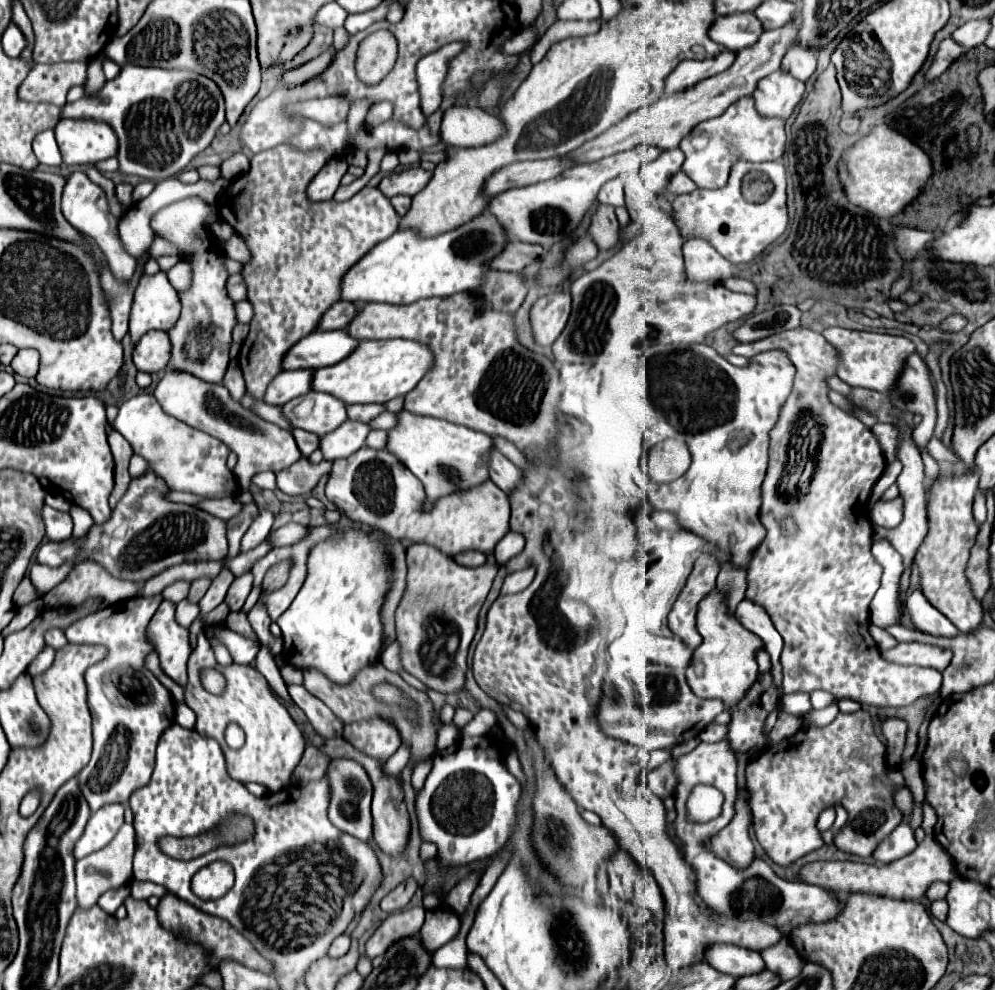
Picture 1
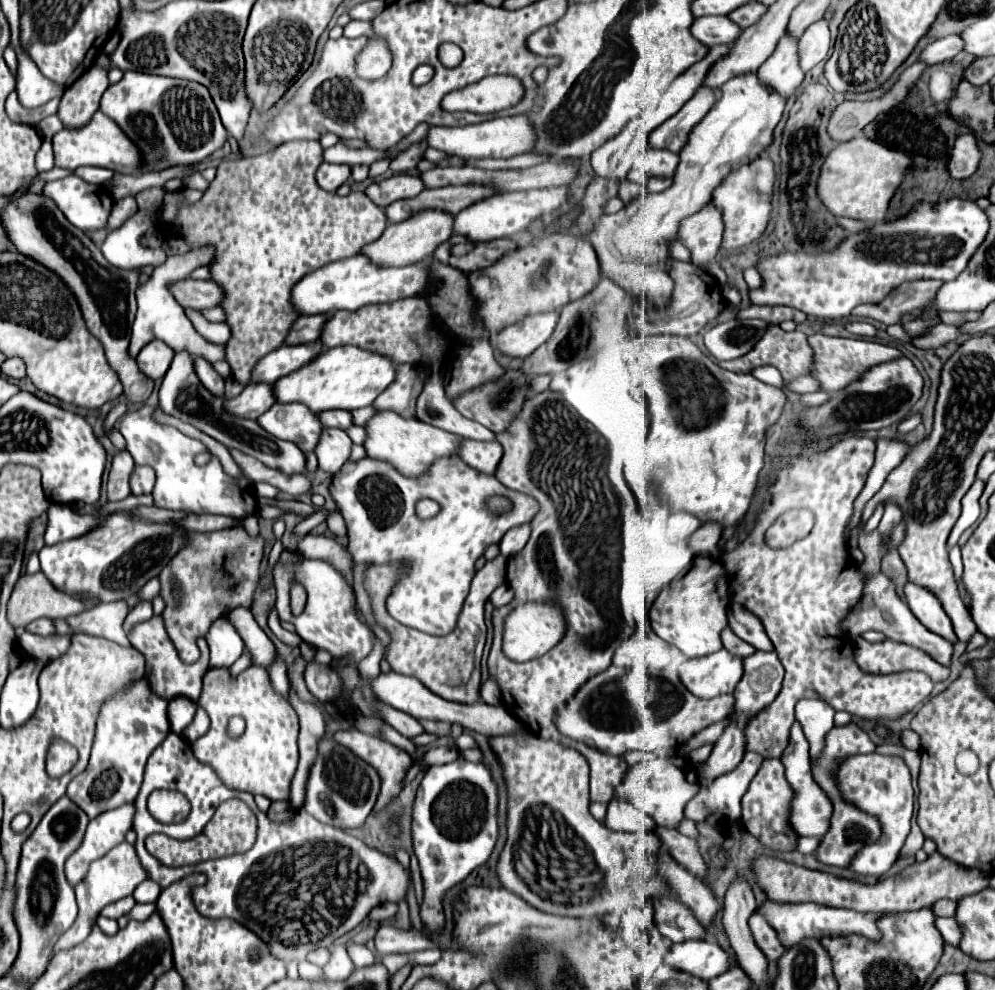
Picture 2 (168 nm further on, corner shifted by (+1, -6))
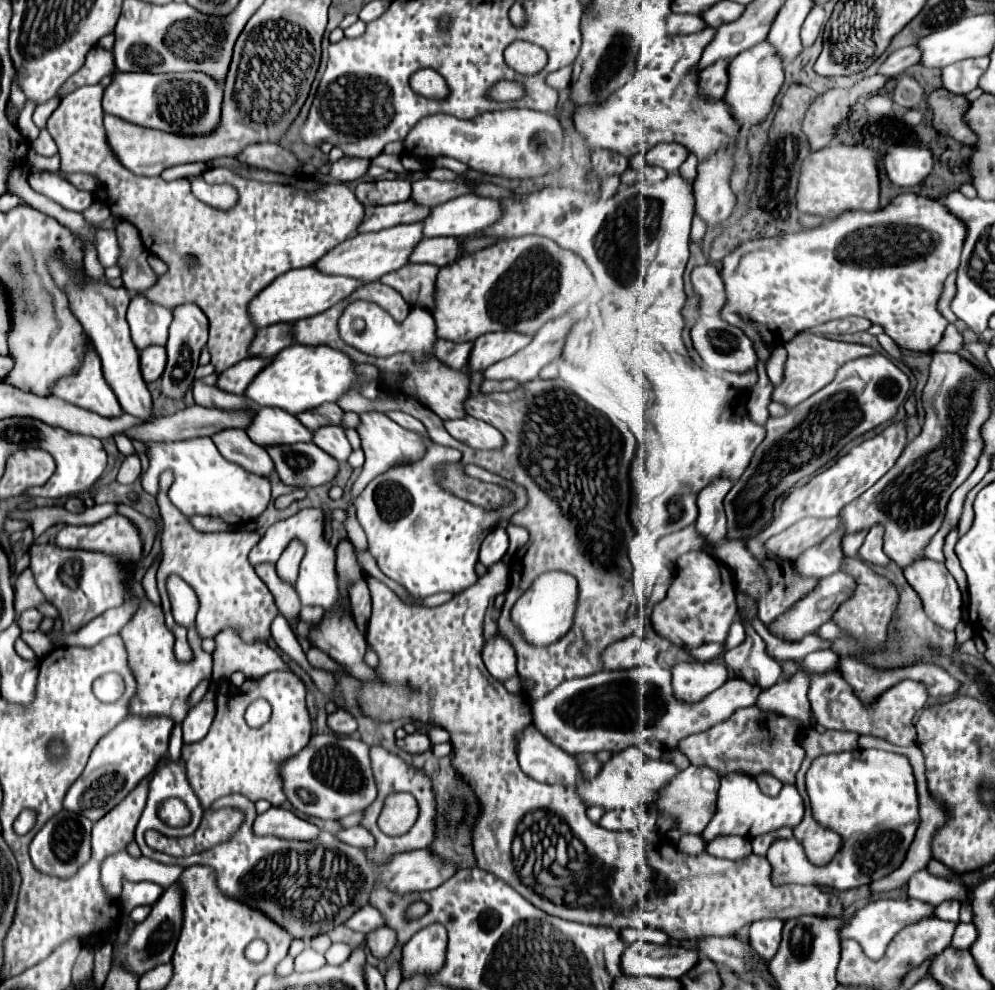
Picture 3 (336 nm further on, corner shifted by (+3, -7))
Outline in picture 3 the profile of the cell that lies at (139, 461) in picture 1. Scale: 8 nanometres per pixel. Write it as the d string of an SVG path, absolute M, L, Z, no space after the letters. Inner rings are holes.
M164 471L158 483L156 503L160 509L162 525L166 531L166 541L162 541L162 563L156 573L158 591L162 597L162 611L166 615L166 627L174 631L176 645L174 653L178 661L192 661L192 649L186 639L186 629L180 627L170 613L170 603L166 595L166 577L178 575L182 577L198 595L200 609L196 615L196 631L200 637L214 637L222 627L238 627L244 639L268 639L270 637L270 623L276 617L278 609L274 603L272 593L256 575L254 567L248 561L248 553L252 551L254 543L260 541L256 531L226 531L226 533L198 533L192 525L188 525L188 517L174 511L170 501L166 499L166 491L172 485L172 471Z

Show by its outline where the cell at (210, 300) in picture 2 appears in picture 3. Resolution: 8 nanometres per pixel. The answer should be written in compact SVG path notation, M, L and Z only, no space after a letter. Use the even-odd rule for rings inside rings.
M122 221L116 227L118 239L122 239L122 279L124 279L124 287L130 293L142 293L148 291L150 287L154 287L158 283L158 273L148 265L148 251L144 249L138 229L128 223Z

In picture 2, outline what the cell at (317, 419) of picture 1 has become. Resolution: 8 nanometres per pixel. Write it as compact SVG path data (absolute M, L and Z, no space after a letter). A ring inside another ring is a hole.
M274 404L256 422L272 436L298 444L304 452L312 452L316 448L322 432L322 424L316 414L312 414L304 404ZM278 412L284 416L278 418Z

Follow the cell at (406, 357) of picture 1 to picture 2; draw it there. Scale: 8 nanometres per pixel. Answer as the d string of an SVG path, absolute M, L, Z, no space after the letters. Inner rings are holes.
M336 346L324 350L316 362L294 370L292 374L278 378L272 384L272 392L276 394L276 402L300 402L308 406L312 412L324 410L356 410L364 406L372 406L376 396L394 380L394 362L376 352L360 350L356 346Z

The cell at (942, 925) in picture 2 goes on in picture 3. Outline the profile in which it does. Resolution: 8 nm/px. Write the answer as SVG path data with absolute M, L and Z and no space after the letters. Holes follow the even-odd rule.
M958 923L956 929L954 929L954 935L952 935L952 947L958 947L958 949L968 949L976 939L976 929L972 923Z

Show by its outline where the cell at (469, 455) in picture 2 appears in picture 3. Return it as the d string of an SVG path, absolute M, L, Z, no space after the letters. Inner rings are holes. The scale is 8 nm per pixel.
M474 417L452 419L452 421L444 421L444 427L454 439L466 443L476 451L498 451L504 447L502 433L480 419Z

